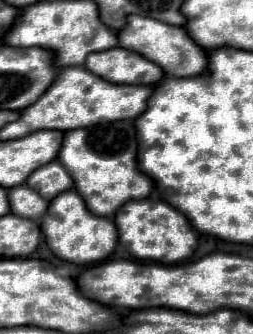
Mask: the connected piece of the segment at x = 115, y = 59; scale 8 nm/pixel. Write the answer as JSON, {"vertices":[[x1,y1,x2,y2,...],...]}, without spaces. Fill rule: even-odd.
{"vertices":[[122,47,90,53,84,67,100,79,118,85,154,85,164,77,164,71,156,63]]}

